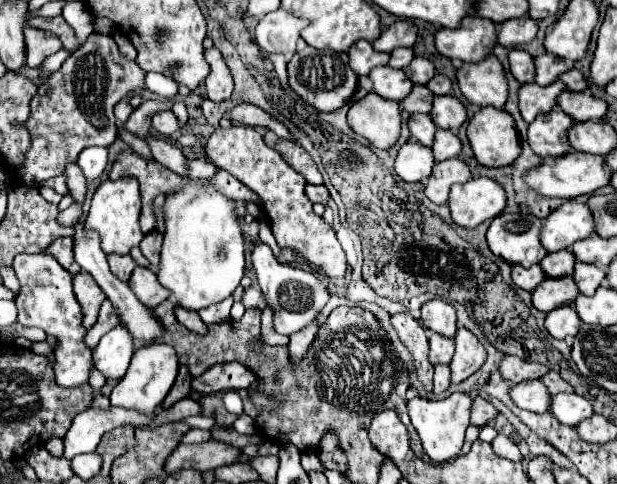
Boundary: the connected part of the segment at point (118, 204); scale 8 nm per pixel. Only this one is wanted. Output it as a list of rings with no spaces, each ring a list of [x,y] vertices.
[[[123,177],[117,181],[107,179],[93,195],[85,229],[99,233],[101,249],[105,255],[111,255],[111,253],[127,255],[143,239],[143,233],[139,227],[139,215],[141,215],[141,195],[139,195],[137,179],[133,177]]]

